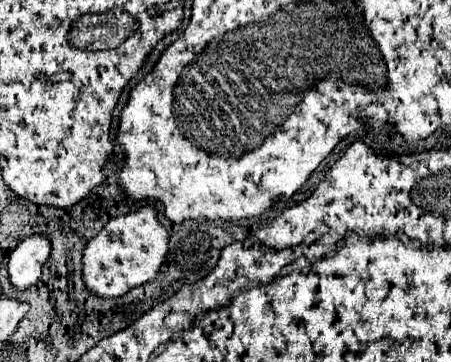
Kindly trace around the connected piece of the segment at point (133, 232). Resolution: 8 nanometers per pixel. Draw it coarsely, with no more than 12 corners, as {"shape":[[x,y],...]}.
{"shape":[[152,206],[84,248],[84,286],[124,296],[156,278],[168,232]]}

